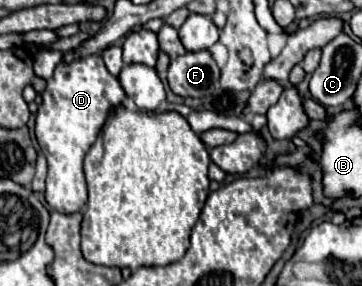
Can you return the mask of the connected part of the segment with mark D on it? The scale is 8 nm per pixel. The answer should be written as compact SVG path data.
M91 55L72 63L60 61L48 87L42 95L42 105L36 113L36 139L48 159L46 203L58 213L76 213L86 207L88 191L82 171L82 159L96 141L110 109L120 107L126 99L118 79L108 73L101 55Z

